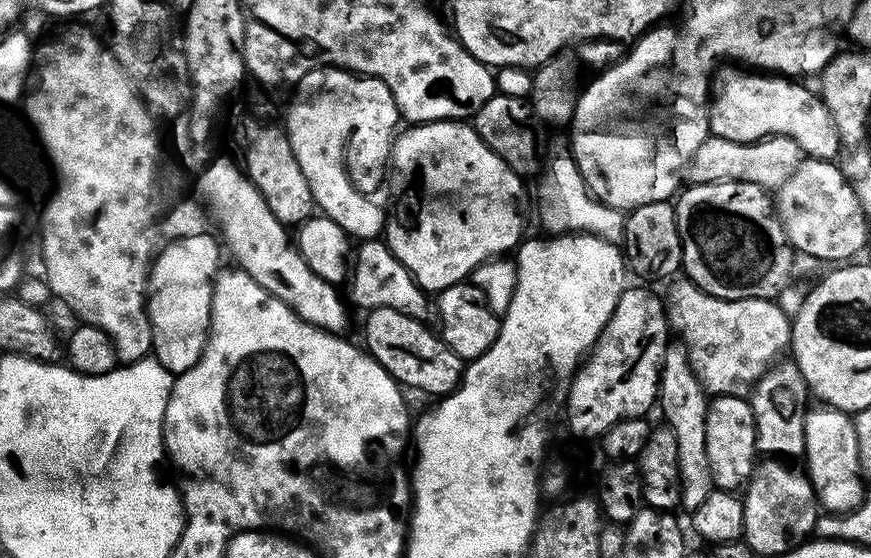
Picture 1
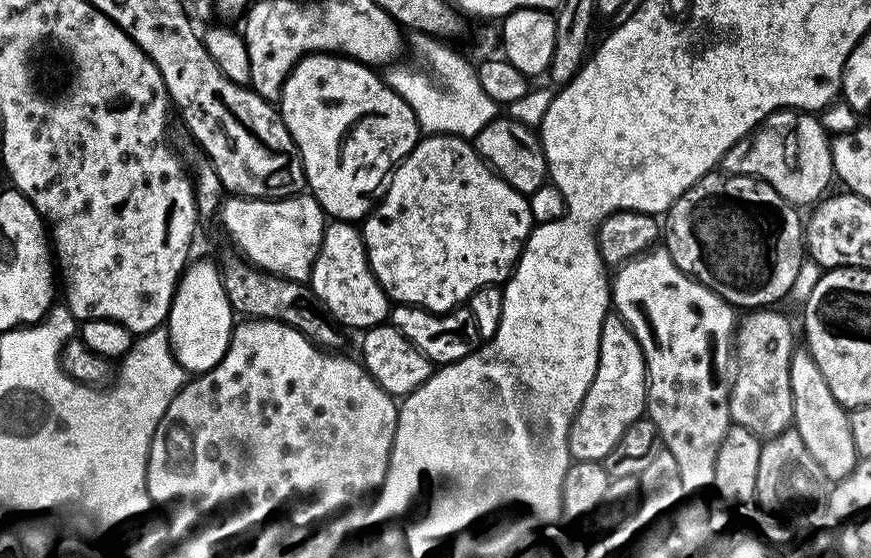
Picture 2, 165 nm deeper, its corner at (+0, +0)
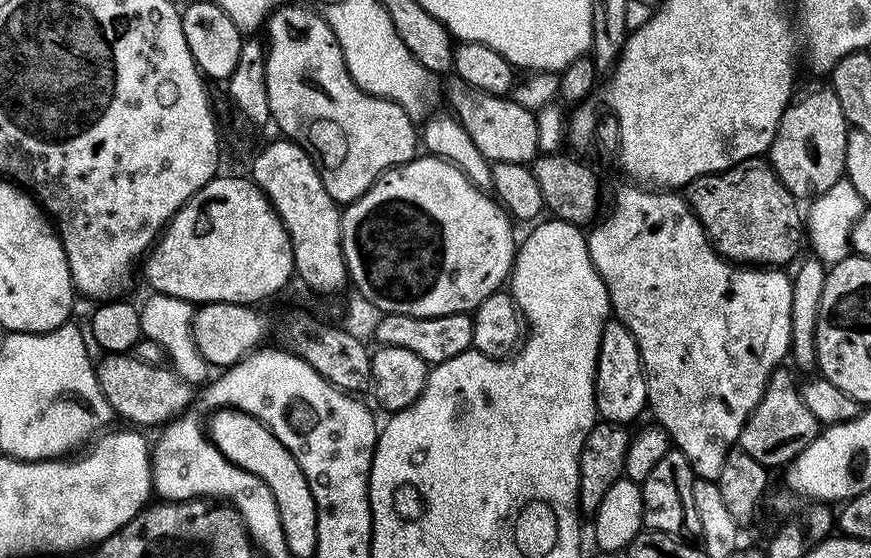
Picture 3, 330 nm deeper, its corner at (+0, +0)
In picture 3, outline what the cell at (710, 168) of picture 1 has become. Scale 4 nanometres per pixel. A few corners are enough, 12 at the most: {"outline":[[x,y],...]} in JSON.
{"outline":[[831,87],[789,103],[766,156],[797,198],[844,175],[850,125]]}

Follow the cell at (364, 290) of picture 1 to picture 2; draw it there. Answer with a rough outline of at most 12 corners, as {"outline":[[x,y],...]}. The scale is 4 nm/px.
{"outline":[[332,220],[310,287],[345,329],[389,319],[361,229]]}

